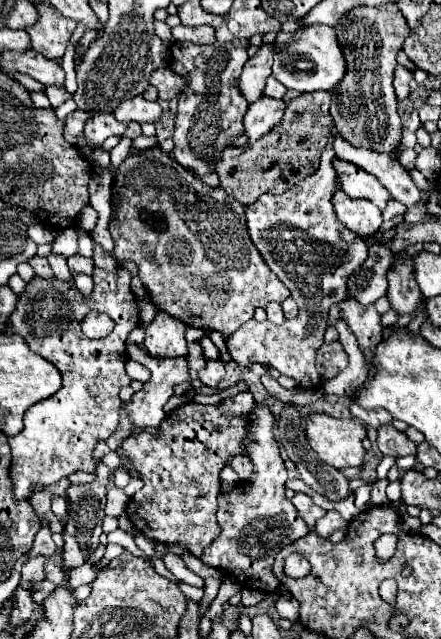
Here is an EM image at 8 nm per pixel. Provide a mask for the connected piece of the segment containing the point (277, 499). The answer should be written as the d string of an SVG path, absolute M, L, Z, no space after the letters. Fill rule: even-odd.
M255 404L249 416L249 434L243 438L243 454L253 462L255 478L245 484L245 487L234 487L231 492L220 492L217 496L219 502L219 524L221 536L203 550L201 560L211 566L227 572L227 576L235 578L245 588L273 592L281 584L273 574L273 560L277 552L299 540L309 532L307 524L295 512L289 500L285 500L285 482L287 482L287 468L281 458L279 444L273 434L273 412L265 406Z

